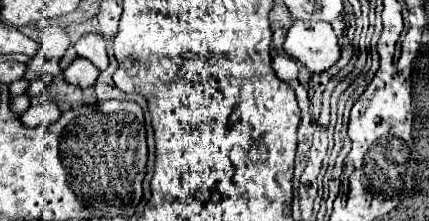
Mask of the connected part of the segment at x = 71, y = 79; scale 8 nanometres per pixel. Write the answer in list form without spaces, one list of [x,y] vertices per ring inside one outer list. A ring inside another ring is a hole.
[[[76,58],[64,72],[62,72],[64,80],[68,84],[74,84],[78,88],[90,88],[96,78],[98,78],[98,70],[94,68],[94,64],[90,64],[90,60],[86,58]]]

